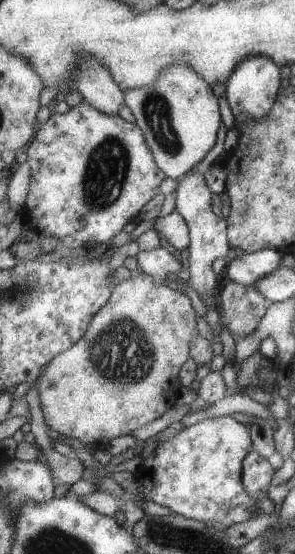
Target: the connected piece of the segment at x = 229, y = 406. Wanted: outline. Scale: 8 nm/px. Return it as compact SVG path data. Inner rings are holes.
M232 394L219 402L214 402L204 411L207 418L216 418L232 413L247 413L259 419L271 419L264 404L260 404L245 394Z

